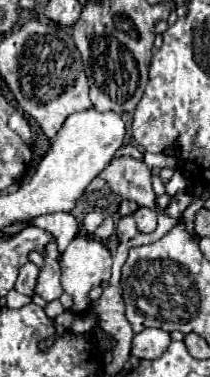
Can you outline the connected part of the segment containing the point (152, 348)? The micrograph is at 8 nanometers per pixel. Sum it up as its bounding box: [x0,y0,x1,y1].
[131,328,171,360]

